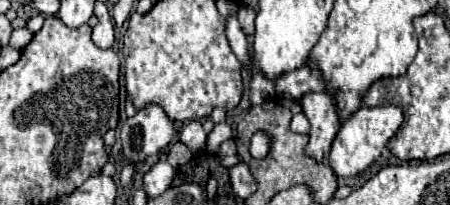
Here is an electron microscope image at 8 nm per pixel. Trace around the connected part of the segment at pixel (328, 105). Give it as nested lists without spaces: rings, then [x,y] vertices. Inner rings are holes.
[[[309,93],[301,99],[301,107],[311,123],[305,155],[323,163],[329,157],[331,143],[339,131],[335,103],[327,93]]]

